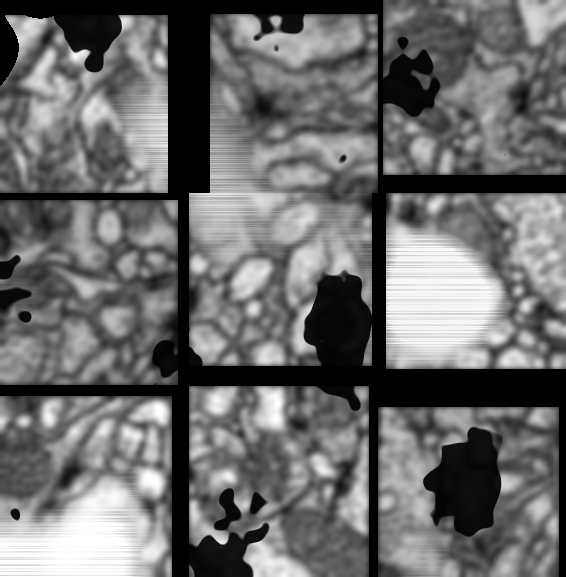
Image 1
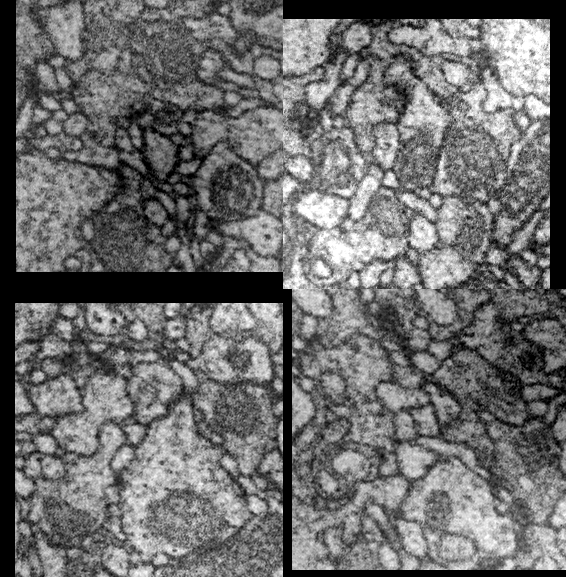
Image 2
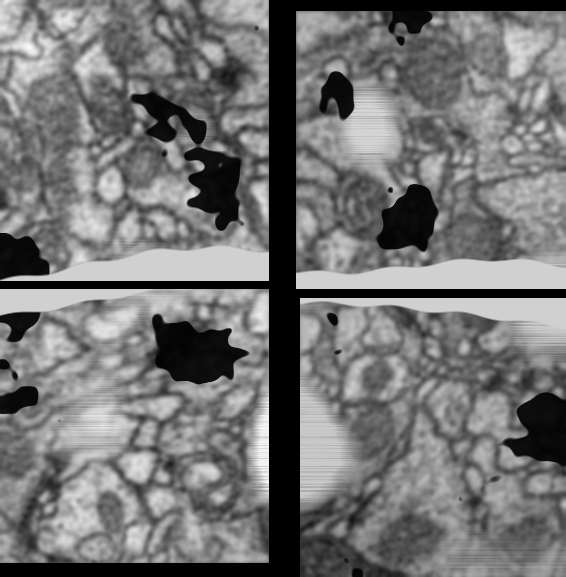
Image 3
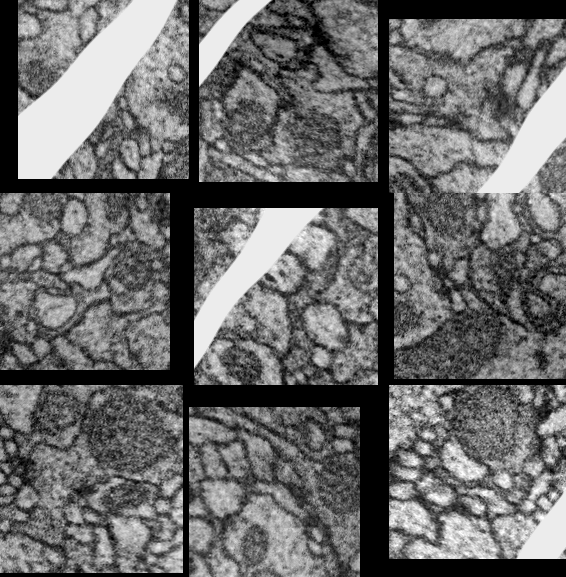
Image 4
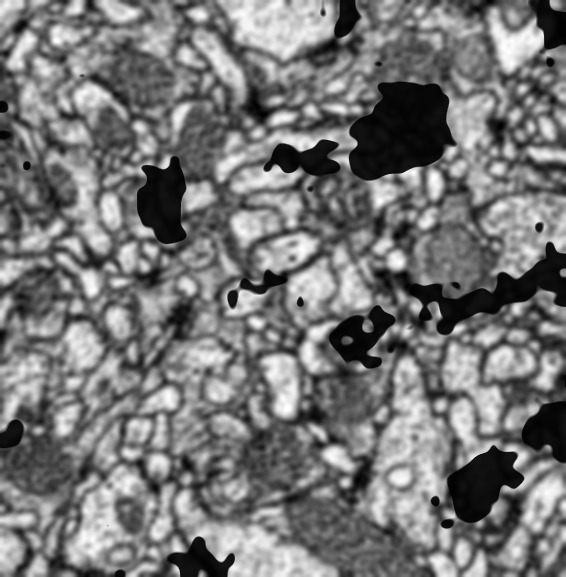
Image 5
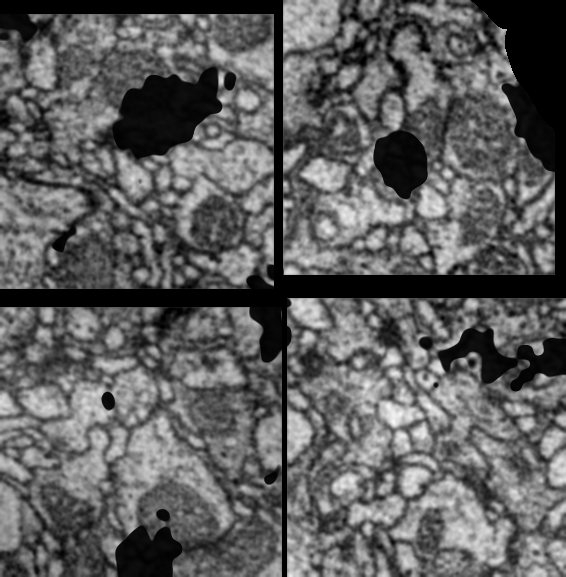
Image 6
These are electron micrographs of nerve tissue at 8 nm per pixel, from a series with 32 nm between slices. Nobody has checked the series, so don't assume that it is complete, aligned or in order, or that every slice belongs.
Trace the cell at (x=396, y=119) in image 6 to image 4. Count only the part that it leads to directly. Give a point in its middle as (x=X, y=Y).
(x=212, y=111)

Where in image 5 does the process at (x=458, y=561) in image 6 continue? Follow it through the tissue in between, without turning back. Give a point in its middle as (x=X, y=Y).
(x=121, y=556)

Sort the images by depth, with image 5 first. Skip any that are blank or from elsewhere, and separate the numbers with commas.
5, 1, 4, 3, 2, 6

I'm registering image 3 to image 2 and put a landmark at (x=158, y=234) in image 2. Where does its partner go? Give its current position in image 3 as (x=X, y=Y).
(x=439, y=243)

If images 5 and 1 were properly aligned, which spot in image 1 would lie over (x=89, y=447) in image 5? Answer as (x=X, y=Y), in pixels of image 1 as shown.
(x=75, y=446)

